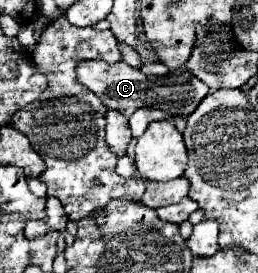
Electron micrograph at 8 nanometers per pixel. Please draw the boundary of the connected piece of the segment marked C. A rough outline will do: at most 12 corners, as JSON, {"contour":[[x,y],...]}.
{"contour":[[81,60],[77,82],[127,118],[189,116],[209,94],[185,68],[145,78],[123,60]]}

